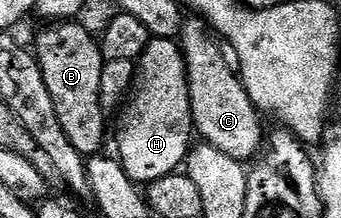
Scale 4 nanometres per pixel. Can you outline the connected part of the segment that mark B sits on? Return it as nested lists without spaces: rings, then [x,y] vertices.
[[[62,21],[50,25],[47,31],[38,35],[38,51],[36,58],[42,68],[44,85],[48,85],[48,93],[52,93],[52,101],[56,105],[56,117],[60,117],[60,126],[68,133],[68,141],[76,145],[76,149],[84,157],[93,157],[103,150],[102,142],[106,139],[106,115],[100,101],[100,73],[102,72],[102,49],[97,38],[94,39],[81,27],[78,21]]]

